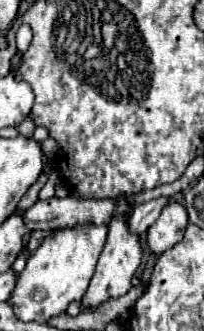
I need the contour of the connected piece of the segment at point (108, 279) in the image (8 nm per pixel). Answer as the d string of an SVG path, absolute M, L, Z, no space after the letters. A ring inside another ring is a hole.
M129 214L121 216L121 218L111 218L109 222L109 236L107 236L107 242L105 242L105 248L99 256L99 262L97 262L97 268L95 268L95 274L91 278L91 284L83 296L83 310L91 308L91 306L97 306L101 302L105 302L107 298L119 298L119 296L125 296L129 290L131 290L131 278L135 274L135 270L139 268L141 264L141 258L143 258L143 248L141 248L141 236L131 232L129 230Z

